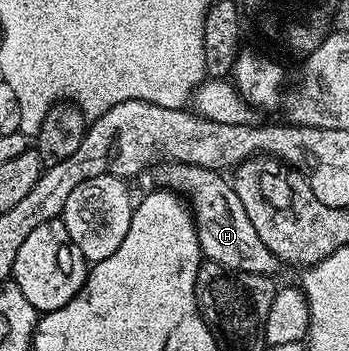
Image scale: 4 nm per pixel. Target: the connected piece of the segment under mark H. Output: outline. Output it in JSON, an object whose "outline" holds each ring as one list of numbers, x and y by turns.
{"outline":[[163,164,158,166,158,184,185,198,195,219,195,229,199,232,200,254,206,260,226,269,275,275,281,268,279,258,265,247,265,243,261,243,261,235,257,235,253,223,249,223,249,215,245,215,245,207,241,207,241,199,237,199,234,184,228,178,226,181,222,172,196,165]]}

